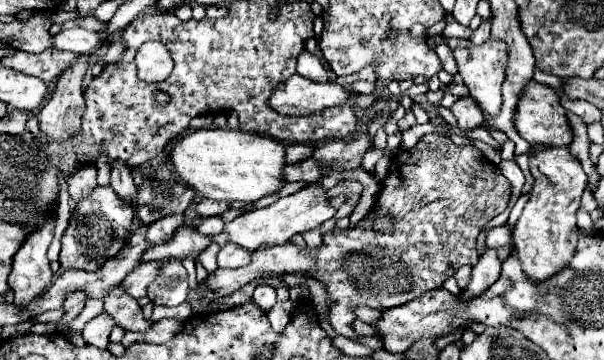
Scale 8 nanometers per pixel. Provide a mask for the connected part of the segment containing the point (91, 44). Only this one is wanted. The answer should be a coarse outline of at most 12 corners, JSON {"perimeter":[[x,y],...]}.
{"perimeter":[[61,30],[53,48],[97,52],[107,44],[101,30]]}

